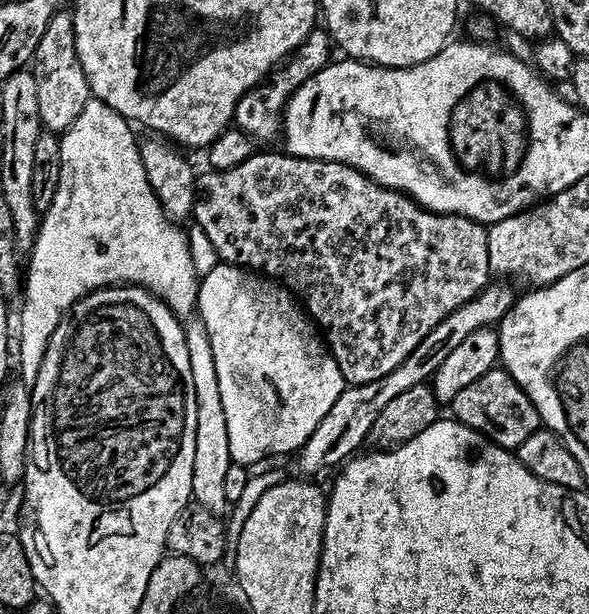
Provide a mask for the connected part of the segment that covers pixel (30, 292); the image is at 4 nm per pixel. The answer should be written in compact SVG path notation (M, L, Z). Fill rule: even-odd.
M89 99L86 107L82 107L82 115L78 115L60 137L62 175L58 179L58 191L54 191L54 203L50 203L42 215L36 242L30 250L32 262L26 265L26 276L22 281L20 369L28 375L34 375L42 367L48 341L68 310L96 289L121 283L139 285L168 304L177 317L188 319L193 316L198 274L191 259L188 235L160 206L156 192L146 179L138 137L132 134L131 128L128 118L115 113L106 103Z

